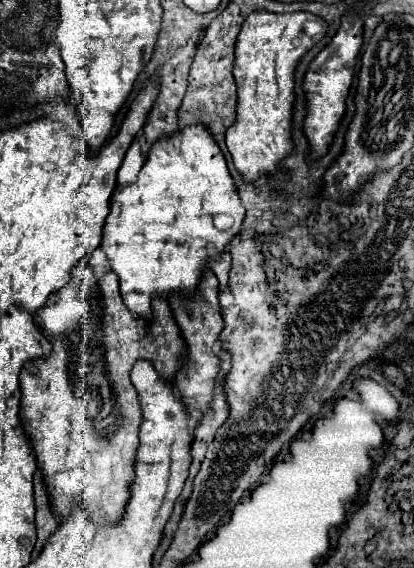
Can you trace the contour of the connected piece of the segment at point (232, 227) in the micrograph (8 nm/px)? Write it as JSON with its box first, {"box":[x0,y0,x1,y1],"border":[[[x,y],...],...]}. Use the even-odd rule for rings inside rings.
{"box":[102,126,244,320],"border":[[[186,126],[174,136],[158,140],[138,174],[138,180],[122,188],[112,198],[112,208],[104,224],[102,250],[110,258],[114,274],[120,282],[120,292],[126,308],[132,314],[140,314],[144,320],[152,320],[152,300],[170,296],[194,296],[210,260],[220,258],[223,248],[240,232],[244,220],[244,208],[240,204],[234,180],[228,172],[224,154],[216,146],[206,128]],[[220,221],[220,230],[214,226]]]}

